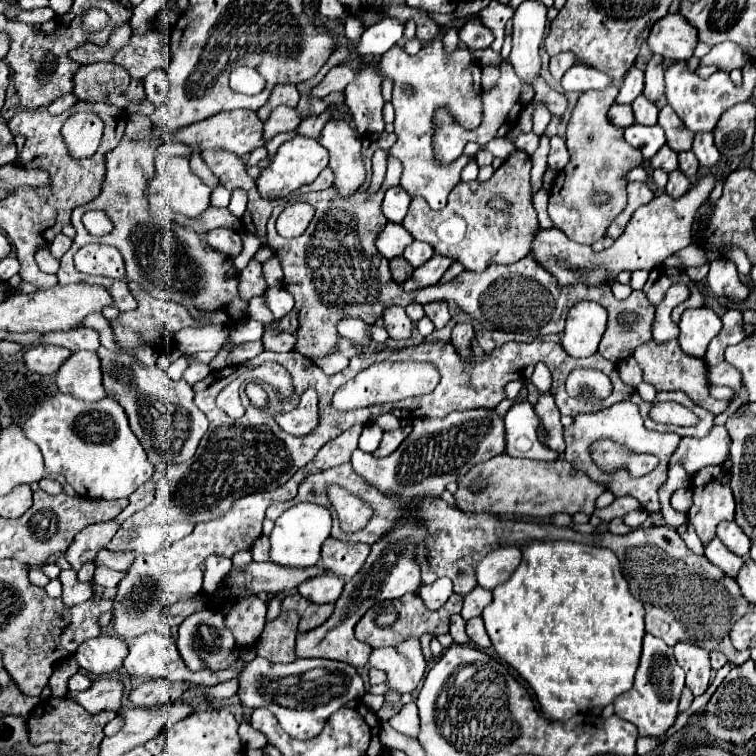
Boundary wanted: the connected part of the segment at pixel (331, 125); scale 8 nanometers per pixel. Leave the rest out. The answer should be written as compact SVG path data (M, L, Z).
M330 119L318 143L330 153L330 169L334 171L334 187L340 195L354 193L364 181L364 163L360 157L360 135L348 121Z

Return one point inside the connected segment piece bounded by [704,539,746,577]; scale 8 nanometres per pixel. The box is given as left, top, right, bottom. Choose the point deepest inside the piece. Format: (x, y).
(729, 563)

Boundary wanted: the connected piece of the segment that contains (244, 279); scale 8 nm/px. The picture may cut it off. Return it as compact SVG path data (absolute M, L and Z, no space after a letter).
M250 261L246 269L238 275L238 293L244 301L250 301L252 297L258 297L266 291L266 281L262 273L262 263Z

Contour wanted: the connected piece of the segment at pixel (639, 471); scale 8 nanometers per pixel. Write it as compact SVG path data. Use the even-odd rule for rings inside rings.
M634 453L634 467L629 472L630 476L633 478L642 477L652 469L656 469L658 467L658 457L654 457L651 454L636 454Z

